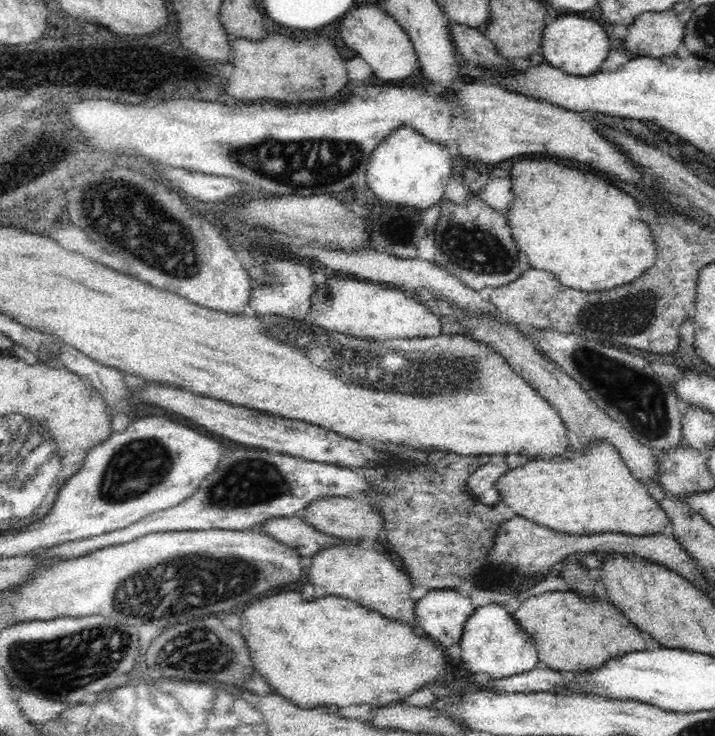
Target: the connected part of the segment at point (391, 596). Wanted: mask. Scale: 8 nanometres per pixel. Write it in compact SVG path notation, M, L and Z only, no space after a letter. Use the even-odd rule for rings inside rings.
M330 545L312 557L307 578L308 583L315 587L315 598L346 598L388 619L403 622L410 627L412 624L417 625L414 620L414 600L410 600L412 582L408 574L372 547Z

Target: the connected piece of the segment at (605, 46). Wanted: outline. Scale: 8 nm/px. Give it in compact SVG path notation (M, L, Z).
M560 16L550 20L543 30L540 51L550 66L564 70L566 74L586 76L600 69L606 54L610 52L610 38L604 27L582 16Z

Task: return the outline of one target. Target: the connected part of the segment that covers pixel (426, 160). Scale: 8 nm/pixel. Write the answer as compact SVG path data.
M402 126L370 154L364 178L368 178L367 186L385 204L425 211L445 195L452 176L452 156L446 146L423 138L410 126Z

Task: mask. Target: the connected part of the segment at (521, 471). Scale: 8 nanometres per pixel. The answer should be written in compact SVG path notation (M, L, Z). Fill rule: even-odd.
M606 439L606 442L590 444L584 454L572 452L566 460L528 460L524 466L509 466L506 458L493 458L472 472L466 486L478 502L490 506L502 501L512 508L514 514L524 515L542 526L565 531L566 534L600 534L606 531L632 535L660 534L669 522L668 515L660 503L656 504L648 496L646 486L640 481L644 479L634 477L620 451Z

